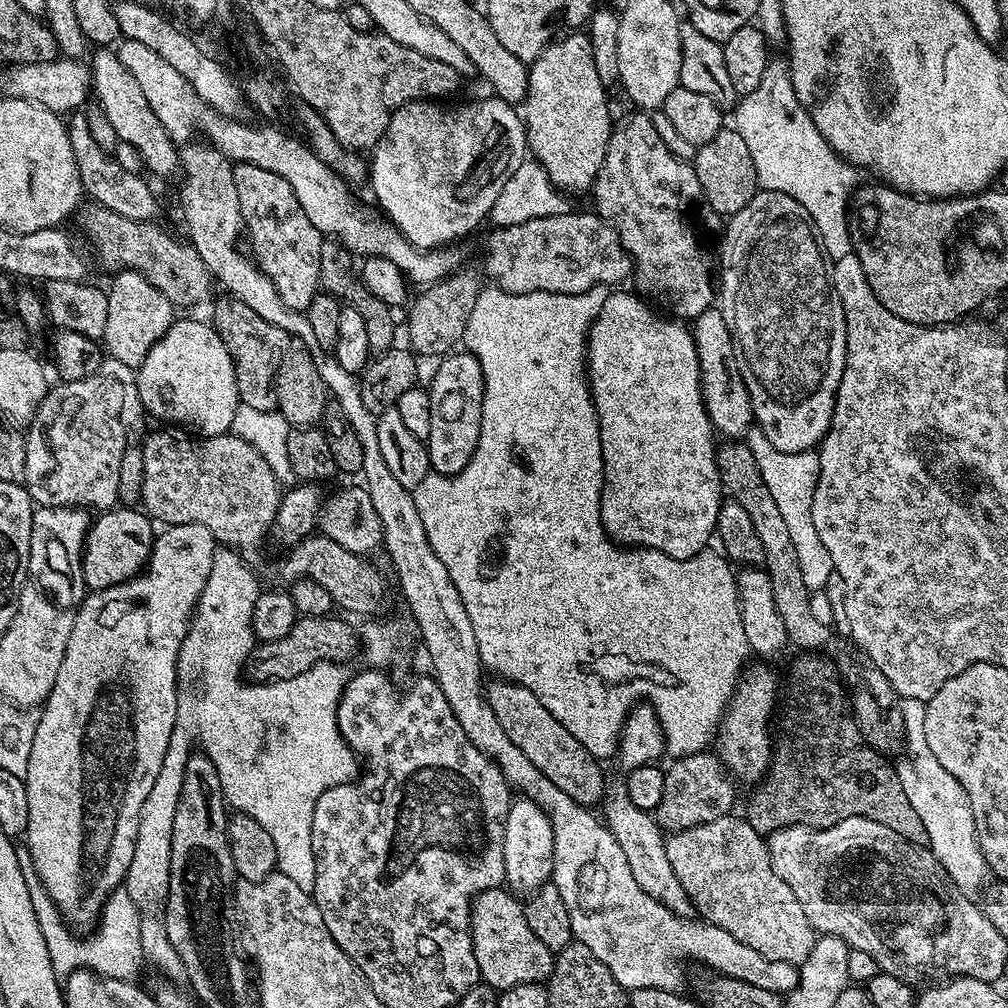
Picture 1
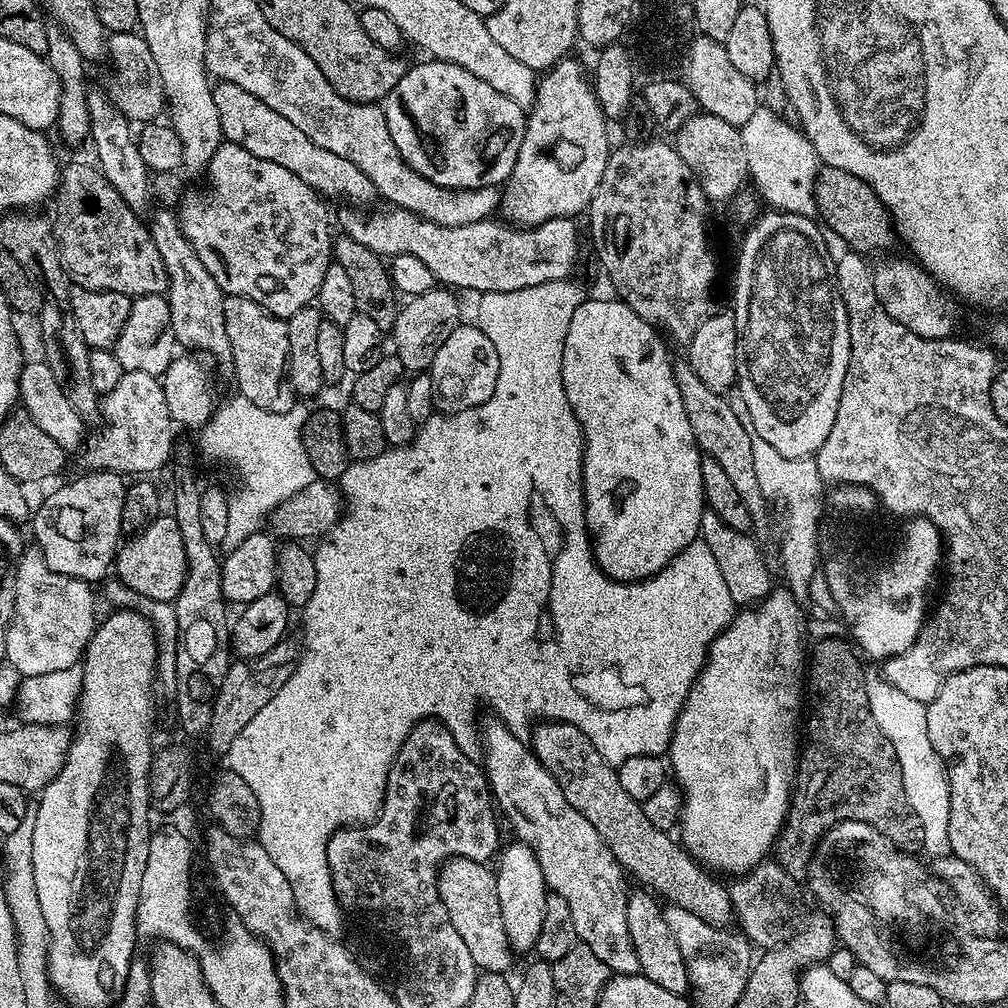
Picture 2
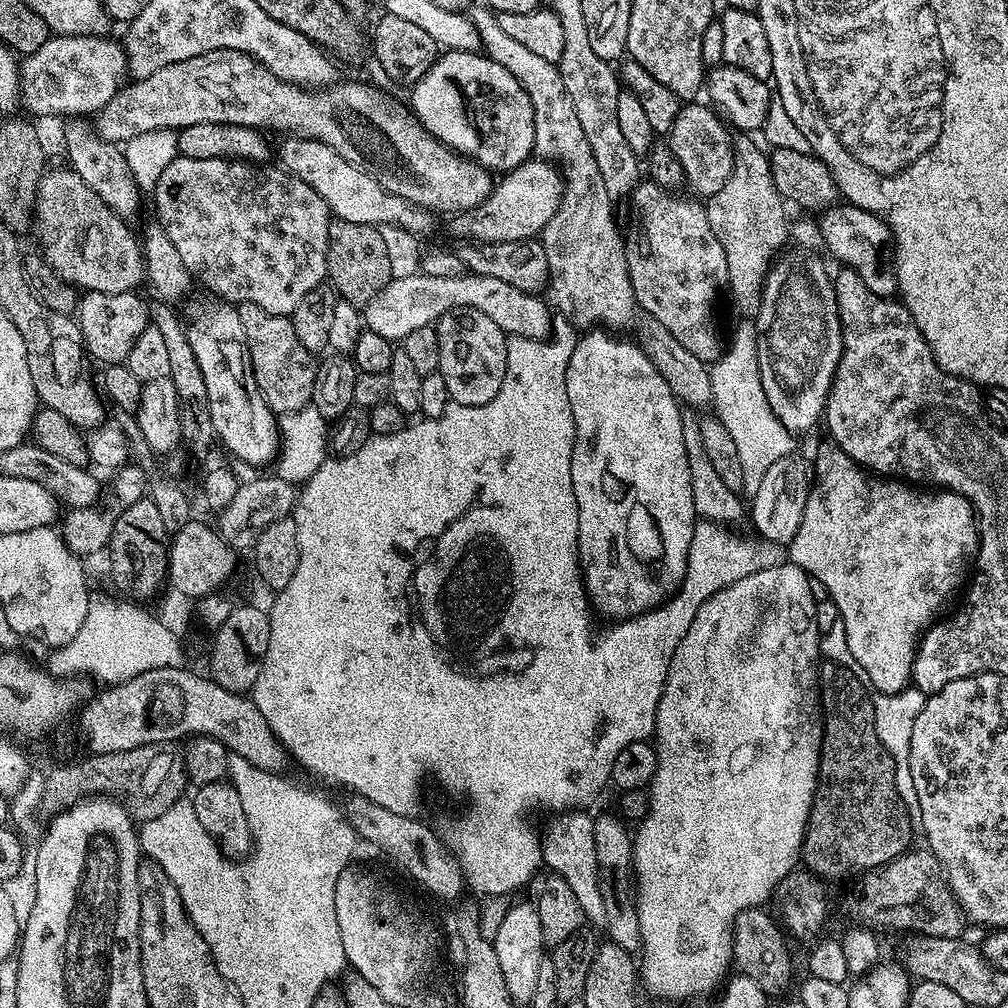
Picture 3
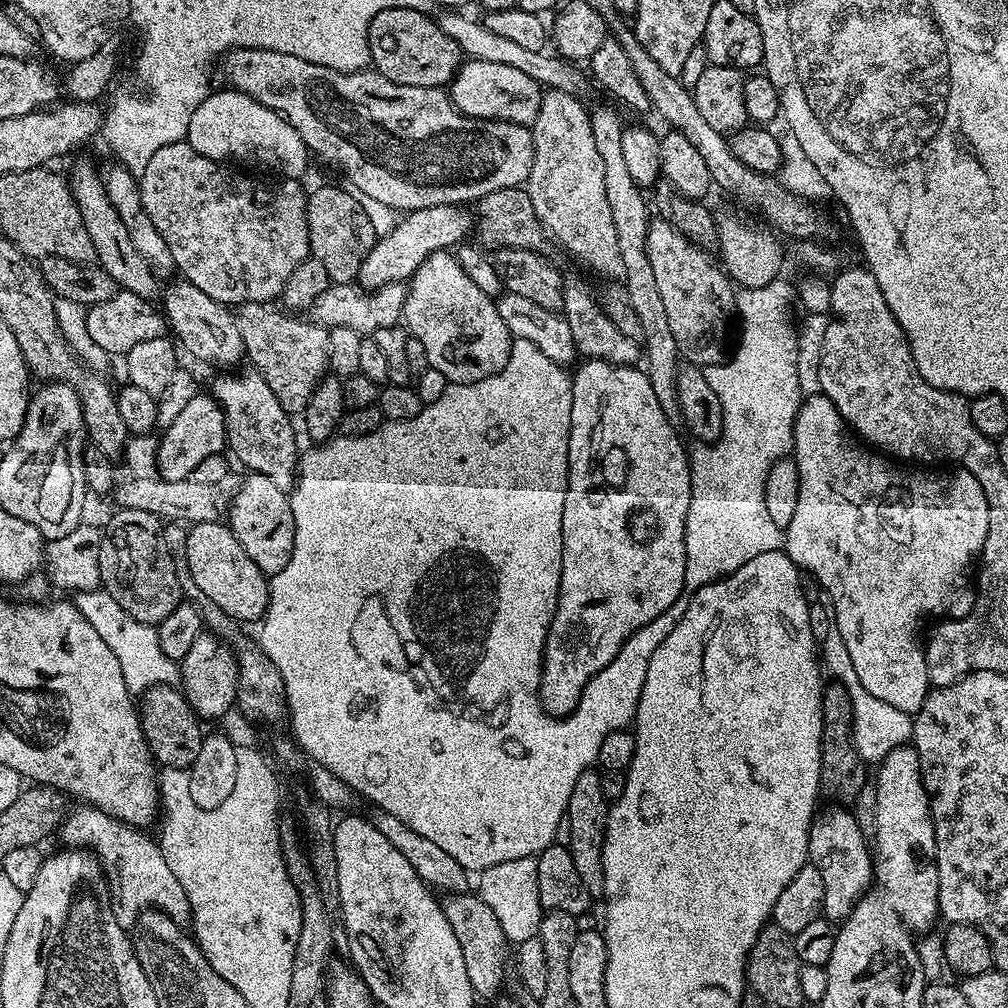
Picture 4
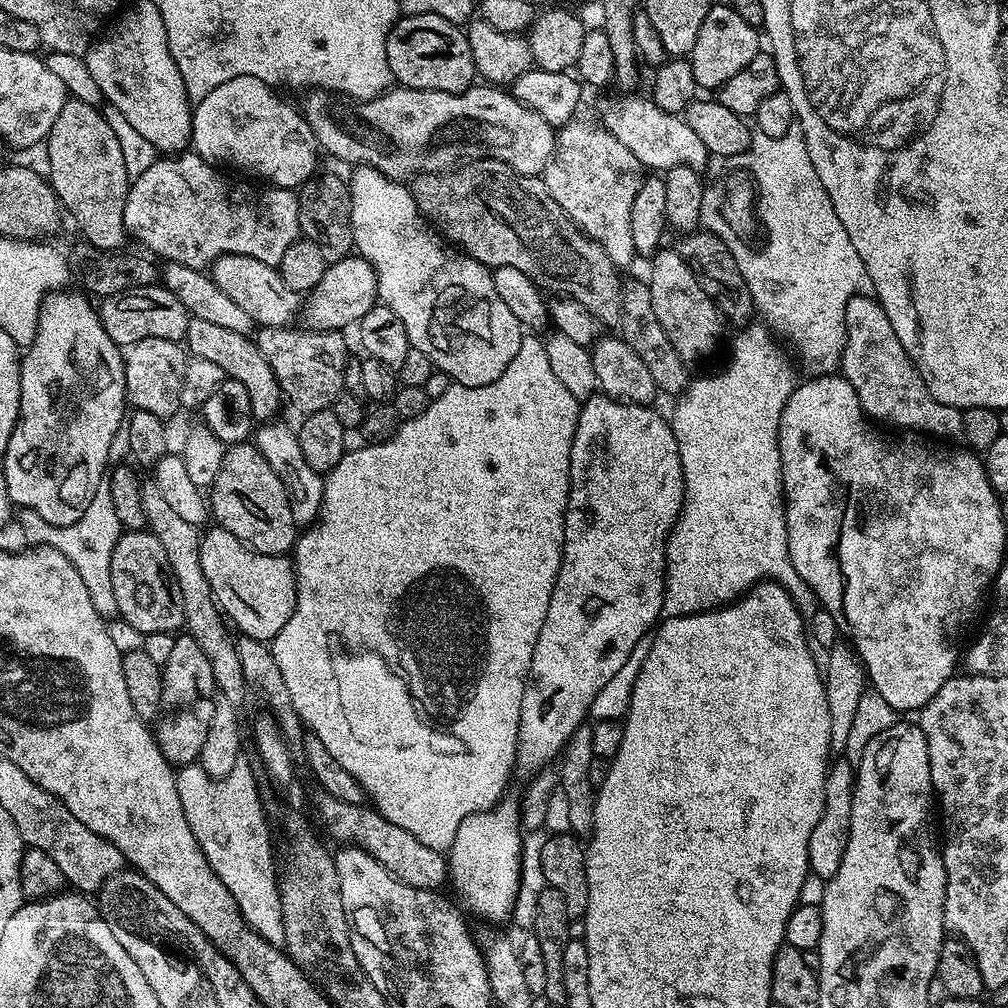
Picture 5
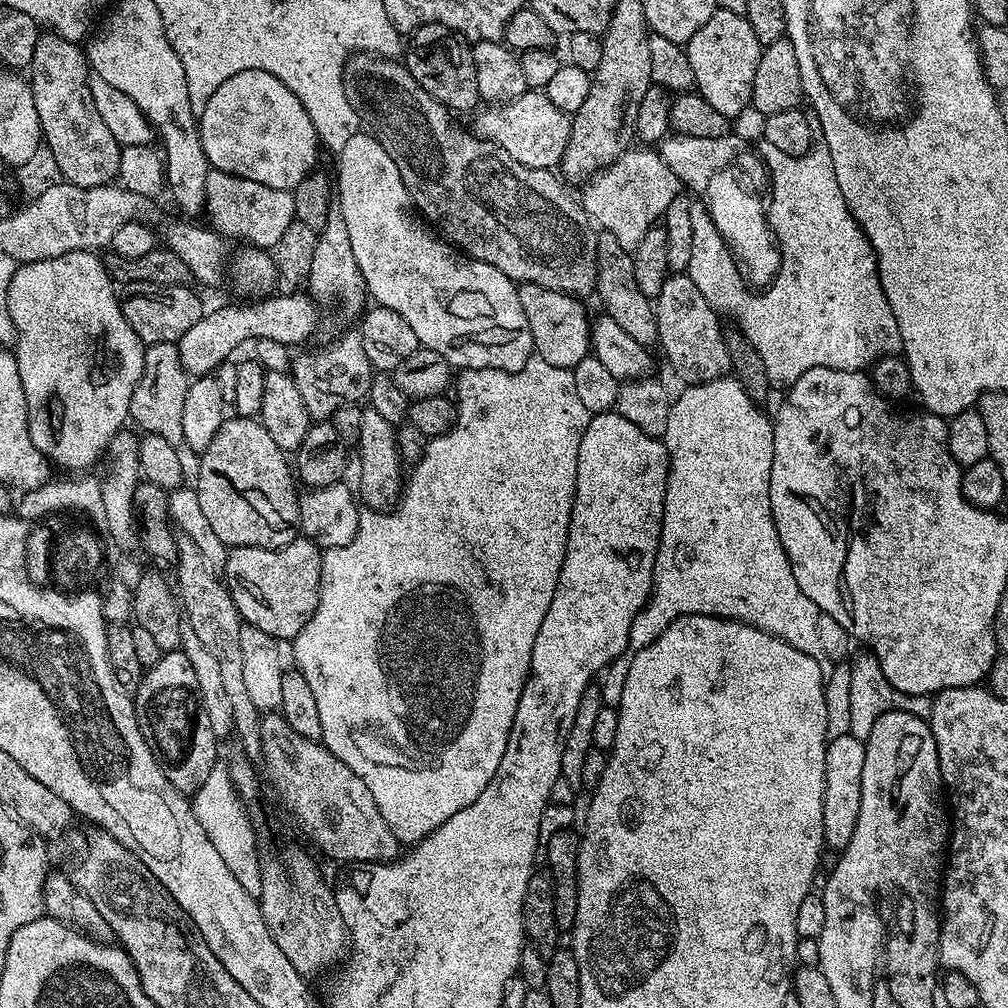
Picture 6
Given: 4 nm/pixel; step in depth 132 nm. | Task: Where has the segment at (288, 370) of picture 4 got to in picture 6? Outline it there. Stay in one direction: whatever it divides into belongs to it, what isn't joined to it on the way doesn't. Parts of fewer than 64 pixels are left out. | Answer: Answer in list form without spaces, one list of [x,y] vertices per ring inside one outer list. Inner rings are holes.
[[[352,330],[317,352],[297,355],[293,359],[290,375],[294,386],[298,386],[298,394],[302,394],[302,402],[306,402],[306,410],[312,415],[313,421],[328,422],[342,406],[359,405],[367,397],[374,369],[370,358],[366,358],[366,350],[362,350],[359,331]]]

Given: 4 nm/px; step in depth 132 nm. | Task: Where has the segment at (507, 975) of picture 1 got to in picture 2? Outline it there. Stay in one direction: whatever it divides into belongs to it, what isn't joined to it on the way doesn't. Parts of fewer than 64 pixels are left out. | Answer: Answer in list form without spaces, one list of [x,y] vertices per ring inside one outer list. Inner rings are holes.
[[[458,858],[446,860],[440,865],[438,873],[438,894],[454,930],[466,942],[470,958],[474,958],[477,969],[484,972],[507,973],[512,964],[514,953],[508,946],[506,930],[502,930],[502,906],[498,906],[498,882],[495,871],[487,863]]]

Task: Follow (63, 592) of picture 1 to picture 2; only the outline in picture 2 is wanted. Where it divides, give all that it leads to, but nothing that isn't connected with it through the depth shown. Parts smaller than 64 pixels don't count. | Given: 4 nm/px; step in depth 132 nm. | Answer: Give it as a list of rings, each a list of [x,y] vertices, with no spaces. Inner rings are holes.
[[[103,470],[85,471],[85,476],[56,488],[40,504],[40,509],[33,511],[30,516],[32,536],[35,547],[40,549],[42,558],[50,570],[58,574],[66,574],[70,578],[78,578],[89,582],[103,581],[113,571],[116,553],[122,543],[122,502],[126,502],[128,484],[119,472]]]

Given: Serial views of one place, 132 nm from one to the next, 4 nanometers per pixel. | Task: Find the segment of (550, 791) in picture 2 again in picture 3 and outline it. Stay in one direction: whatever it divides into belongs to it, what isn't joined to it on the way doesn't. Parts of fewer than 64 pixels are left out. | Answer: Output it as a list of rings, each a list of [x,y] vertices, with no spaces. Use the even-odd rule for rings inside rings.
[[[564,810],[557,813],[548,824],[543,836],[540,836],[540,849],[542,860],[549,871],[554,871],[566,880],[570,885],[570,890],[574,891],[575,898],[582,906],[585,919],[601,923],[604,919],[604,903],[601,900],[601,890],[597,886],[596,855],[594,854],[593,830],[590,816],[586,816],[582,810]]]

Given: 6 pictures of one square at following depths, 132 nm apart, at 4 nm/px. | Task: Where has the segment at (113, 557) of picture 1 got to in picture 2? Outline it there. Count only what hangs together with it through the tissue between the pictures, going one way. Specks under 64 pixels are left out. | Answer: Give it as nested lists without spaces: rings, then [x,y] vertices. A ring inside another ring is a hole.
[[[161,514],[145,524],[135,534],[121,543],[114,561],[114,576],[130,590],[158,602],[175,601],[186,578],[186,546],[182,542],[182,530],[178,530],[176,517]]]

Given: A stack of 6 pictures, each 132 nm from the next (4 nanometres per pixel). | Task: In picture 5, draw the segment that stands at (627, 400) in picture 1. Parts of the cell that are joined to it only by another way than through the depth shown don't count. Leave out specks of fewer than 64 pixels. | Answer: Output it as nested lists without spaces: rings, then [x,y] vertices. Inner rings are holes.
[[[597,394],[580,406],[578,426],[574,430],[572,449],[570,450],[570,470],[568,471],[568,505],[564,515],[564,557],[560,563],[560,573],[554,586],[554,594],[550,594],[550,610],[546,610],[546,622],[542,622],[542,630],[538,634],[538,642],[534,642],[534,654],[528,667],[528,682],[522,694],[522,710],[518,726],[518,744],[516,755],[519,767],[543,769],[548,763],[555,761],[564,750],[564,743],[578,730],[581,724],[589,719],[594,698],[626,666],[626,658],[638,646],[638,638],[649,635],[657,627],[662,616],[664,601],[664,547],[668,544],[668,533],[680,516],[680,508],[684,504],[684,475],[682,474],[682,458],[678,454],[678,442],[672,433],[672,425],[655,412],[655,407],[647,404],[623,404],[621,400],[611,400],[609,396]]]

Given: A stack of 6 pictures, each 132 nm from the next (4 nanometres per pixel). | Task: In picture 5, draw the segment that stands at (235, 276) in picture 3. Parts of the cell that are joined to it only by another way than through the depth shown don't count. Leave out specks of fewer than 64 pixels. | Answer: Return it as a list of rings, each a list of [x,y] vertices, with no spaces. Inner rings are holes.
[[[194,150],[156,159],[160,160],[154,161],[149,168],[142,169],[140,177],[137,180],[135,177],[129,183],[124,211],[125,233],[131,239],[133,236],[138,243],[145,244],[153,257],[161,256],[161,261],[185,264],[201,270],[207,269],[219,256],[226,254],[242,254],[258,258],[258,262],[279,266],[282,254],[286,254],[286,250],[301,235],[297,193],[293,189],[271,186],[251,188],[248,184],[235,184],[224,177],[227,175],[217,165],[203,160]]]

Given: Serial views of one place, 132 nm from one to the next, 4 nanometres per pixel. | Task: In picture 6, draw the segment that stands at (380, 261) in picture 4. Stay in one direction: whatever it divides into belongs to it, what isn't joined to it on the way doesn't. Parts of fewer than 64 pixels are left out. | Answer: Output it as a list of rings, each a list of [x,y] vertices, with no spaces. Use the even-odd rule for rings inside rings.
[[[284,290],[281,296],[267,295],[258,304],[228,304],[225,308],[205,311],[204,317],[175,345],[180,355],[180,365],[189,377],[199,378],[211,375],[221,364],[229,359],[228,356],[239,344],[255,342],[262,338],[271,338],[273,342],[282,342],[289,346],[304,344],[316,332],[320,324],[320,312],[311,295],[300,290]]]

